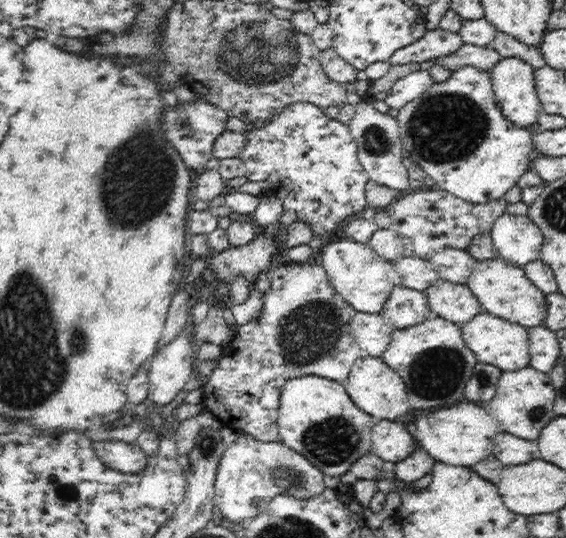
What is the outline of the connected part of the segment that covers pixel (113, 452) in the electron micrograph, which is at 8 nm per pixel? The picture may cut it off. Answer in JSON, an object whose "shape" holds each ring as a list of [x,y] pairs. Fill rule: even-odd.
{"shape":[[[106,439],[93,441],[93,447],[103,465],[123,473],[141,471],[148,464],[148,456],[136,442]]]}

